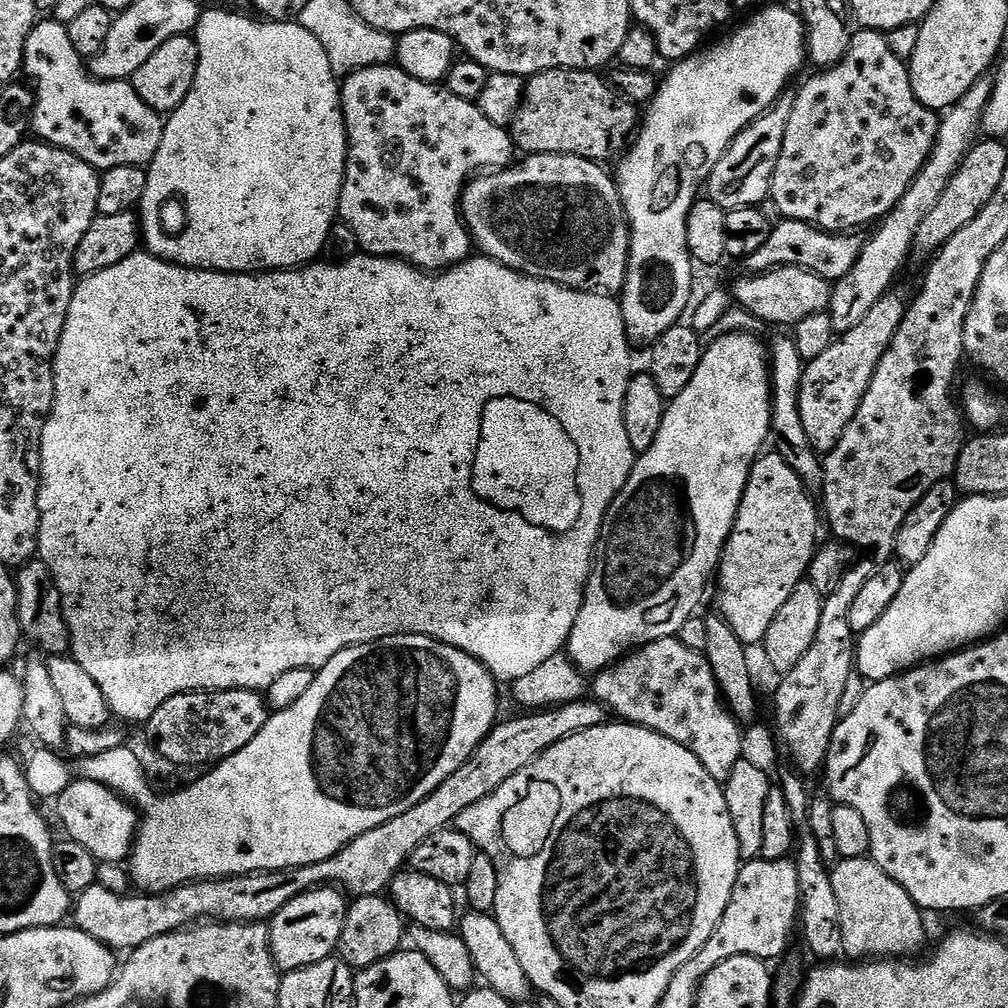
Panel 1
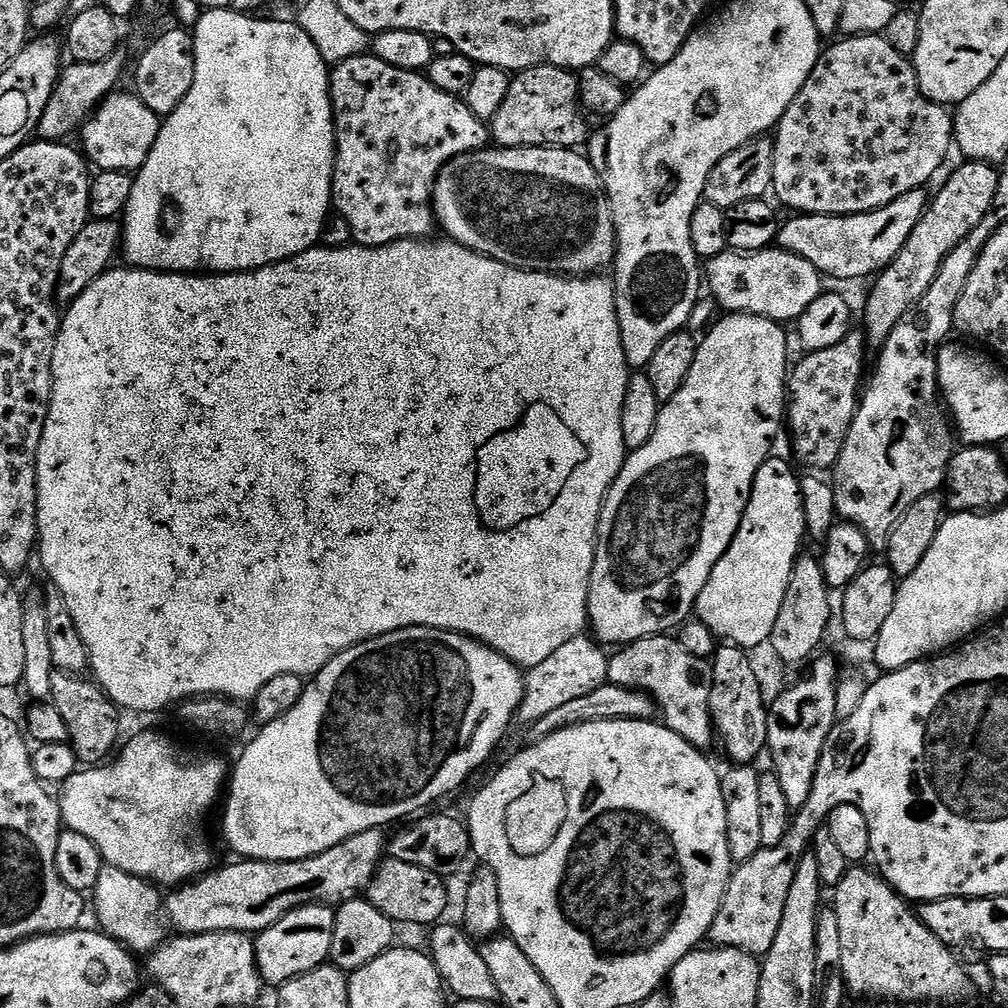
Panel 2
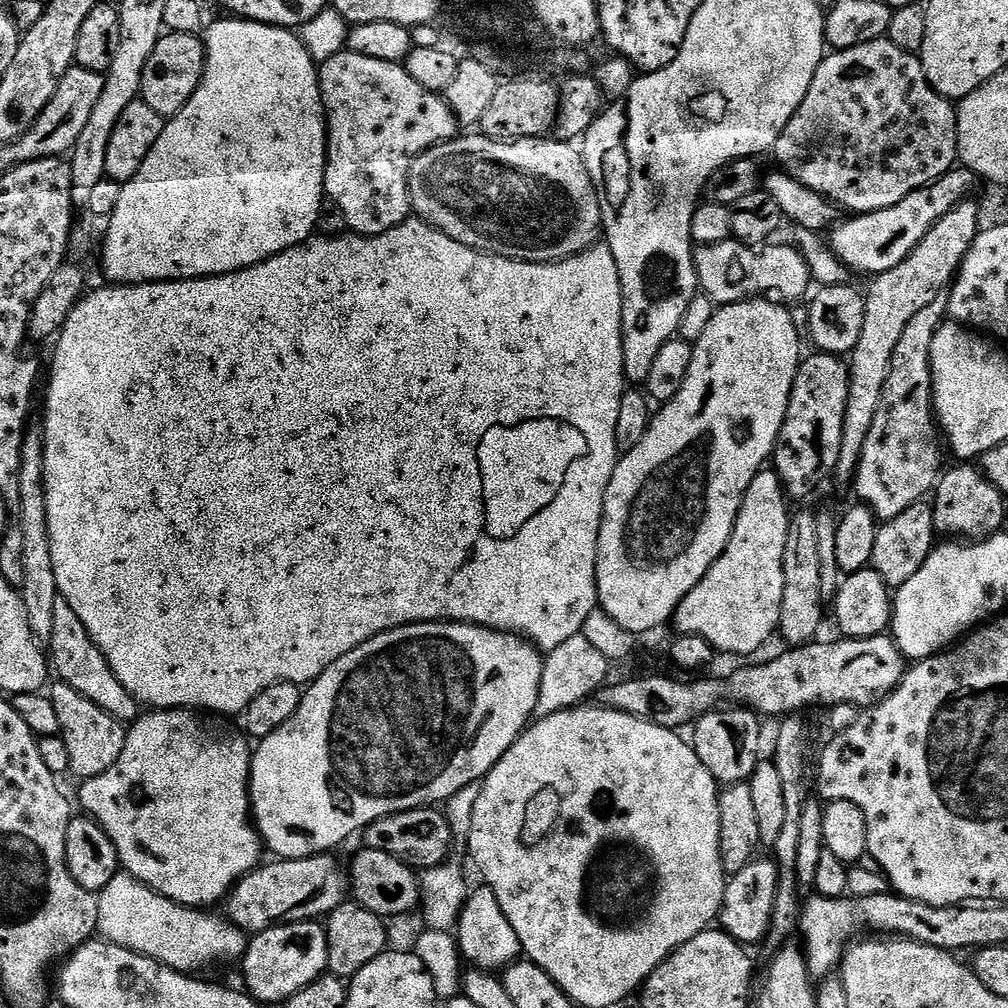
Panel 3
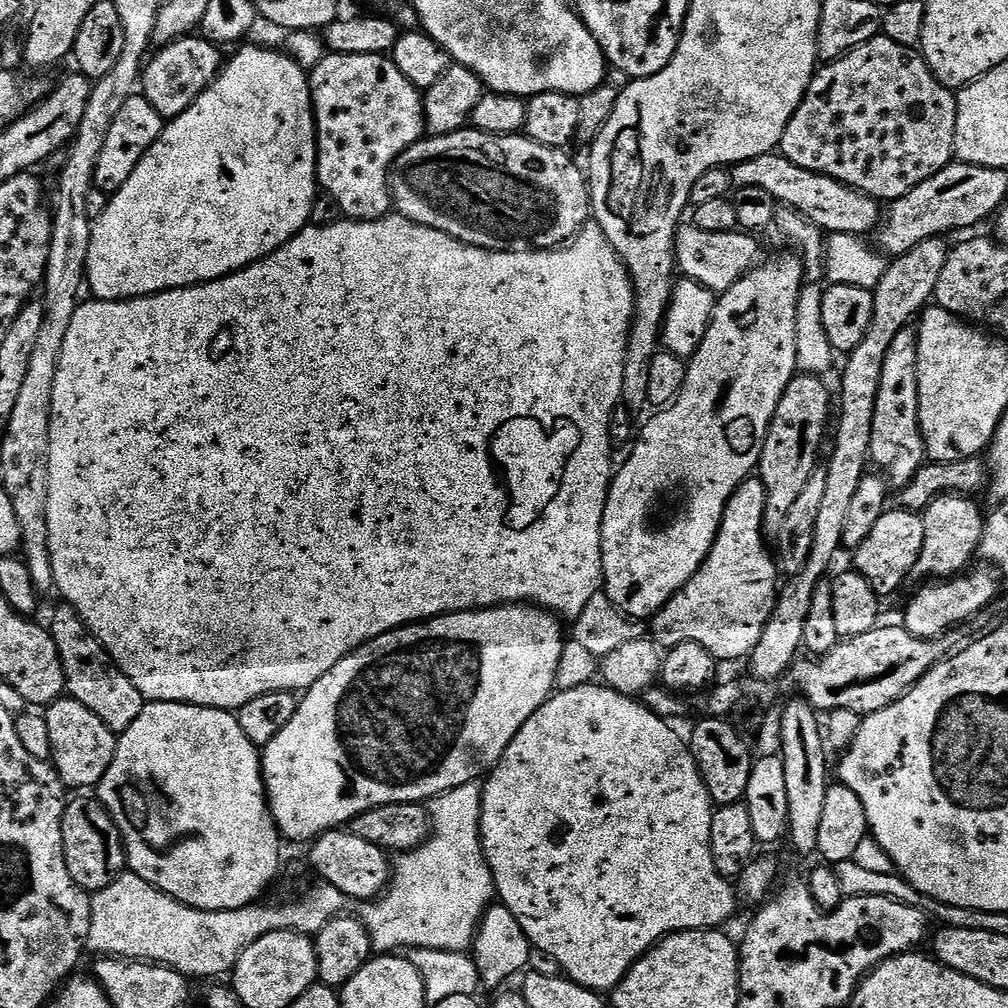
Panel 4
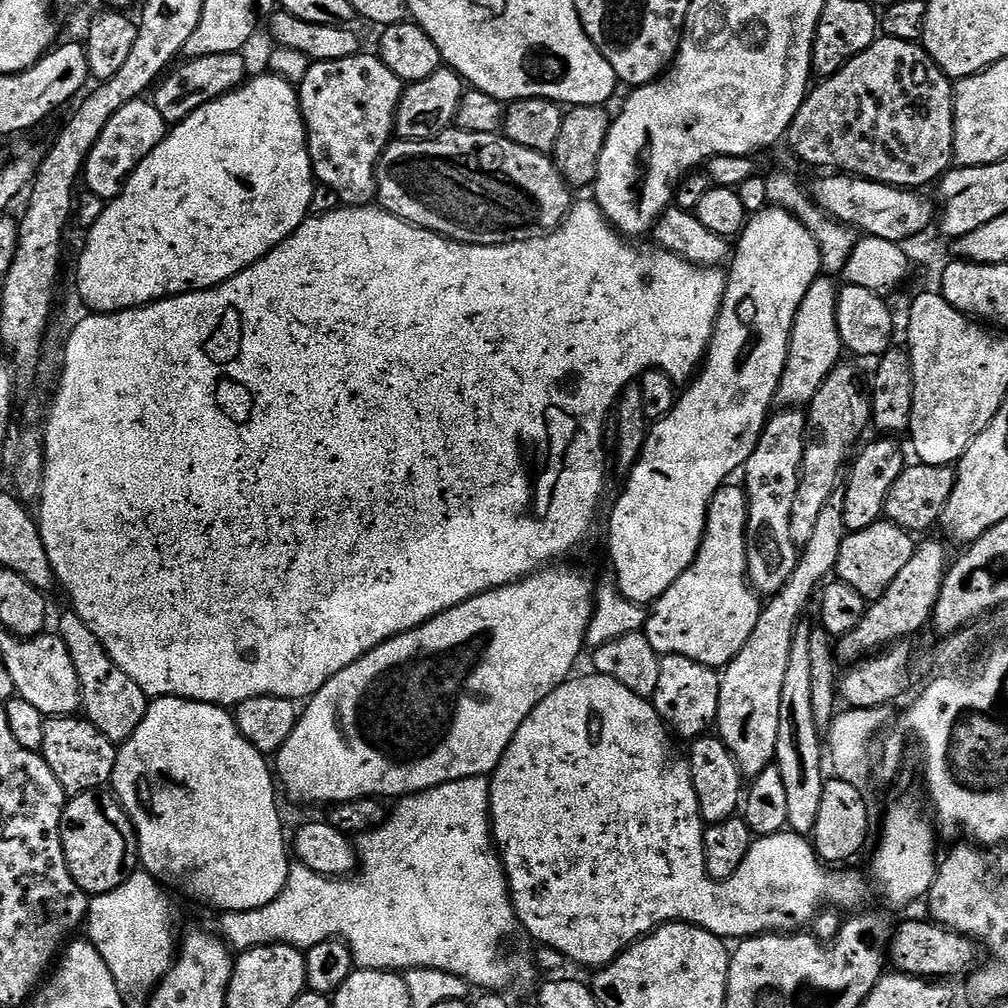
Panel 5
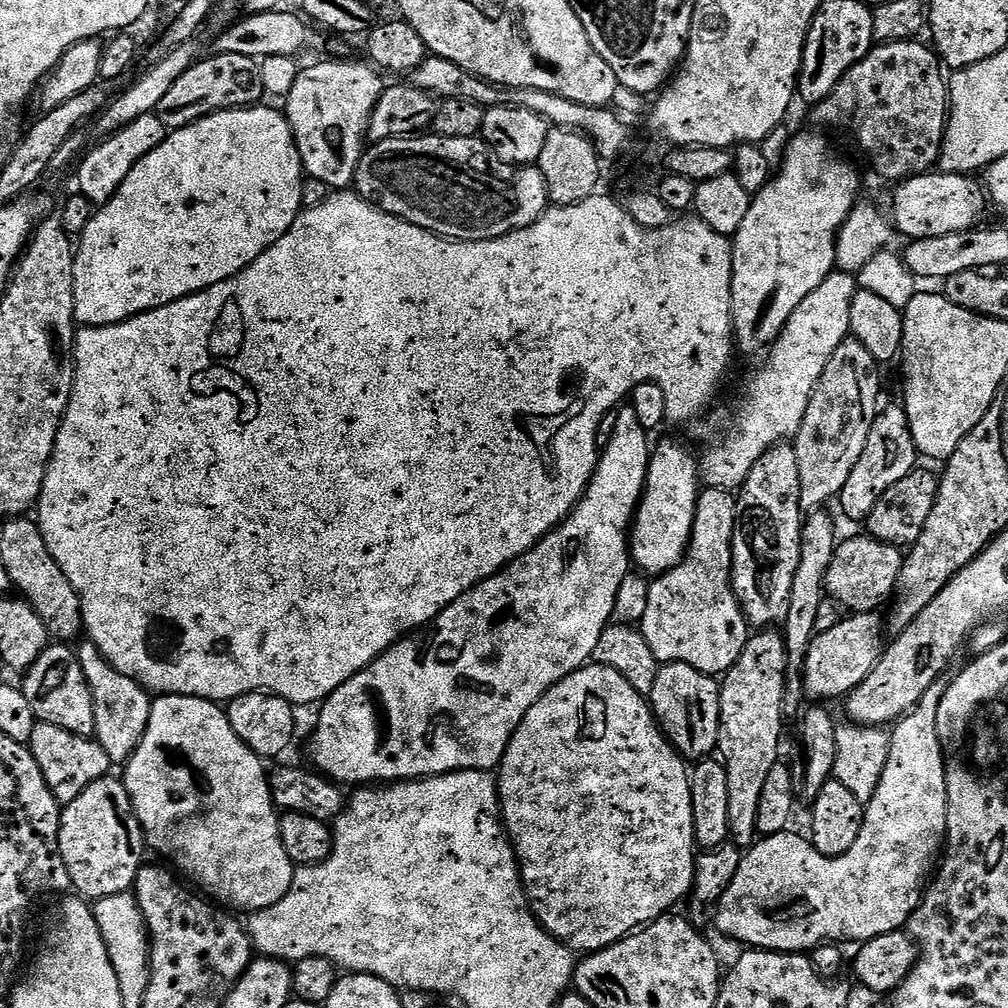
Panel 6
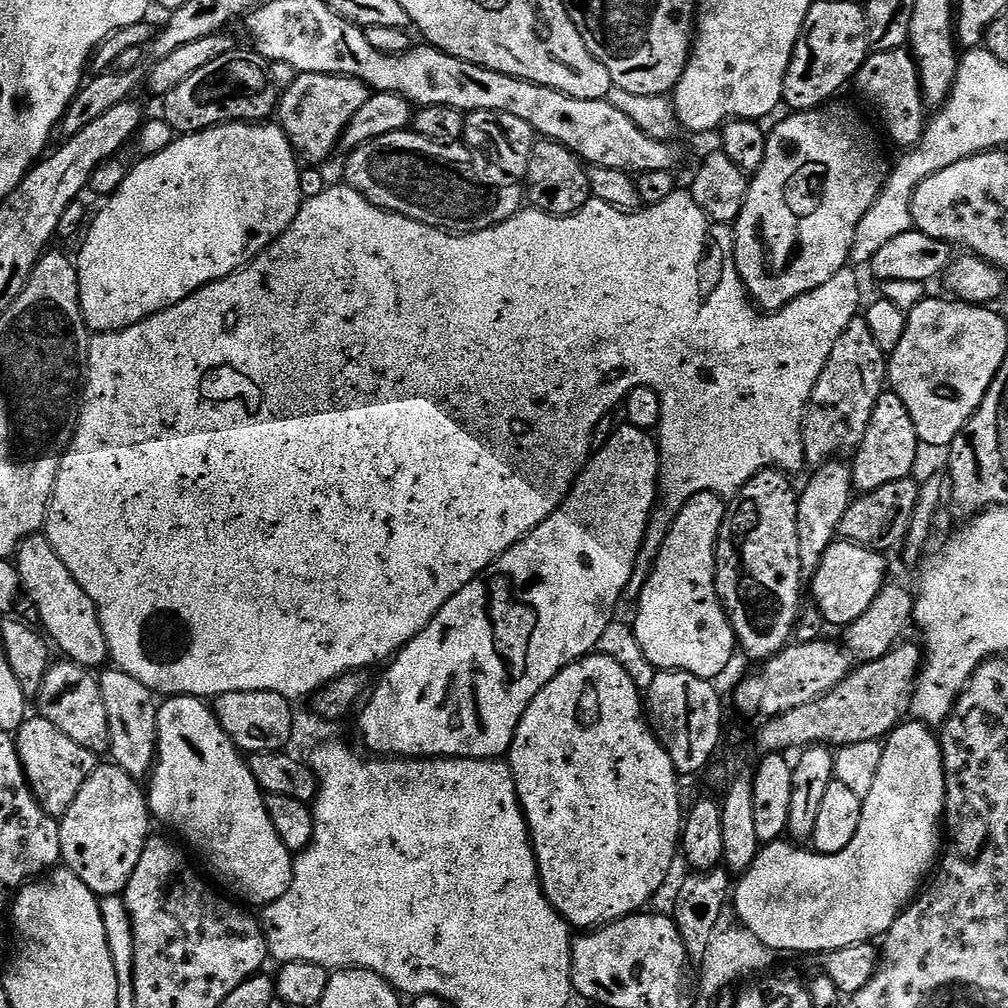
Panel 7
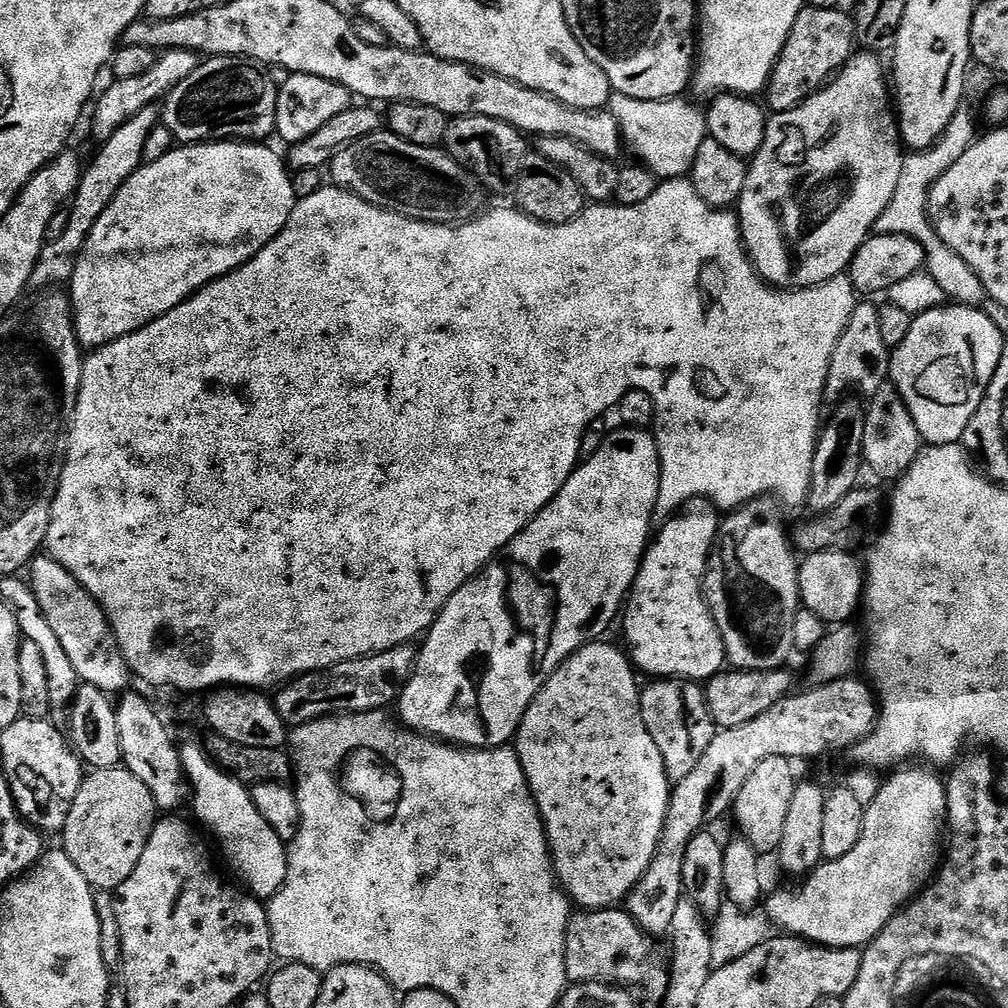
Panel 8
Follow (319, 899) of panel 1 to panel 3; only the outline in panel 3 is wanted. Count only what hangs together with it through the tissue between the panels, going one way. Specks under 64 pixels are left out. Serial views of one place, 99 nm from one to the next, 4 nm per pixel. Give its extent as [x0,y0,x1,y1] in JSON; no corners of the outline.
[244,920,328,1006]

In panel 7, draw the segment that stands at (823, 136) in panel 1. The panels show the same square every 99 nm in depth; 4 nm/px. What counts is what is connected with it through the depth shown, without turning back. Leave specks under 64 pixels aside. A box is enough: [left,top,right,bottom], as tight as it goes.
[854,48,930,150]

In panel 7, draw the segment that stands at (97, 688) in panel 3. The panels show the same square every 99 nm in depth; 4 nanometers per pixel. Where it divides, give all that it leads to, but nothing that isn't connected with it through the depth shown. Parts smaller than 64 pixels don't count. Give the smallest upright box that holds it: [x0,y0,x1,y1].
[98,666,157,781]

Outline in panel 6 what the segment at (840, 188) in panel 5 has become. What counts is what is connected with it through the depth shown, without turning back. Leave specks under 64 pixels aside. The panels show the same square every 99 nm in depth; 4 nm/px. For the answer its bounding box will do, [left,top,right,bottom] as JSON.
[890,170,986,241]

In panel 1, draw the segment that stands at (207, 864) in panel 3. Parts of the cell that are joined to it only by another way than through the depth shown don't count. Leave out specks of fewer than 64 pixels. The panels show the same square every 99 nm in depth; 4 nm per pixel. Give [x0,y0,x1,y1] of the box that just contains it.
[56,787,138,864]

